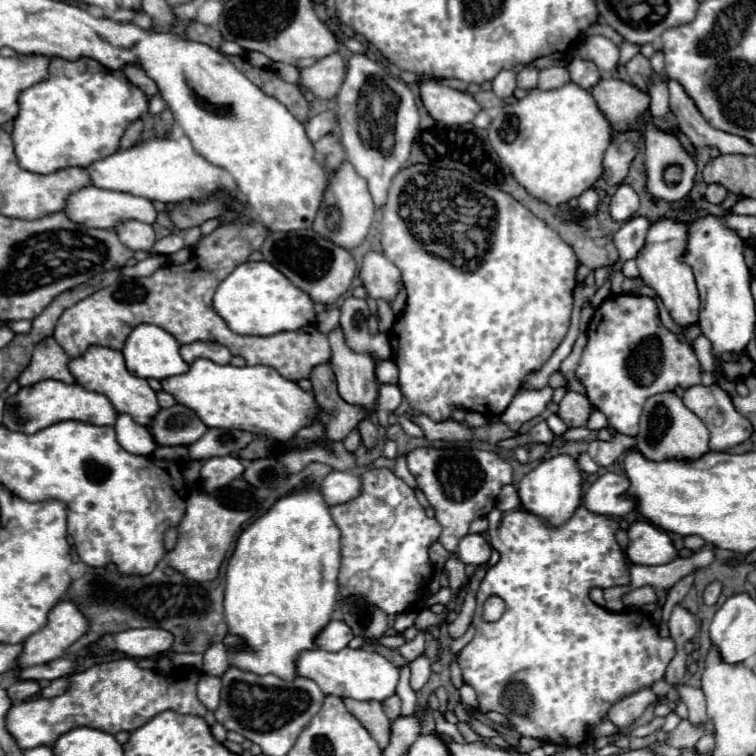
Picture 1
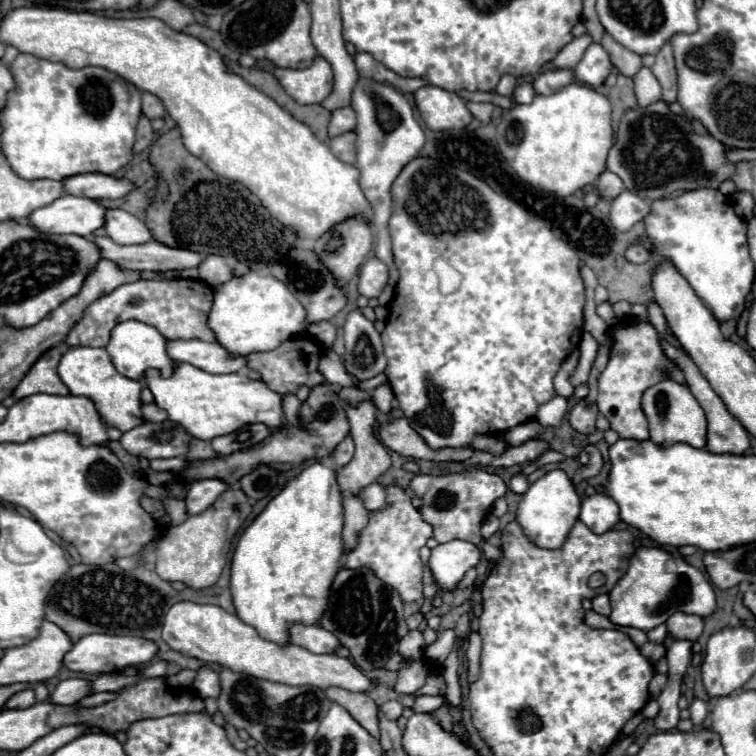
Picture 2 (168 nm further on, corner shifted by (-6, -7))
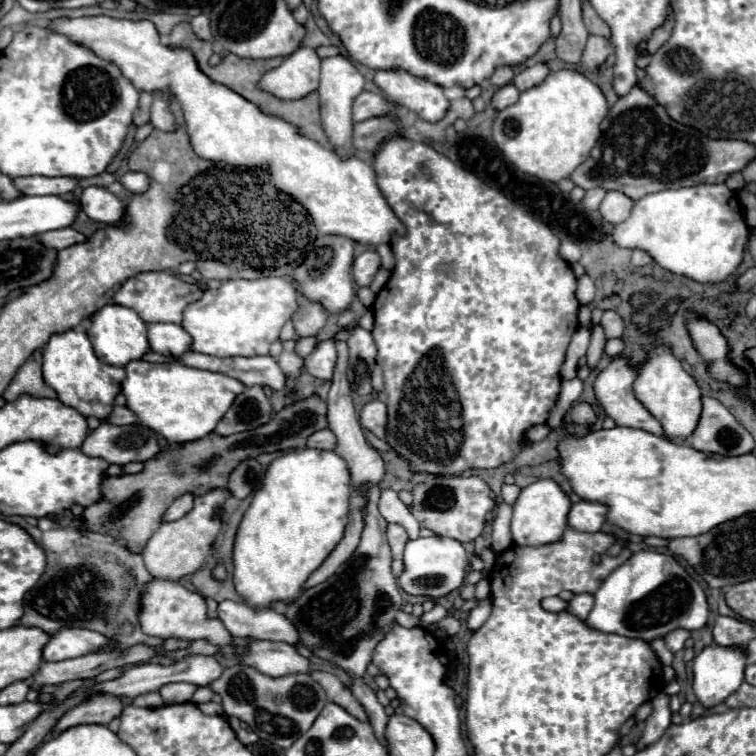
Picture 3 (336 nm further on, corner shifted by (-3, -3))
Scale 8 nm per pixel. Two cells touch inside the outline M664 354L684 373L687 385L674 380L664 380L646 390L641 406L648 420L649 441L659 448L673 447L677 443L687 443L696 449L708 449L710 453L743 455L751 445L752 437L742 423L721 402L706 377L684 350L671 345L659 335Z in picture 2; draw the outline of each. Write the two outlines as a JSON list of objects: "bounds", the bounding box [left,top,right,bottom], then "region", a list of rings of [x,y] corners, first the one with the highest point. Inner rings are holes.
[{"bounds":[659,335,752,454],"region":[[[659,335],[659,339],[660,344],[662,344],[664,354],[666,354],[667,357],[671,359],[678,368],[680,368],[680,371],[684,373],[688,383],[687,387],[689,387],[690,392],[694,395],[694,398],[697,403],[699,403],[700,407],[702,407],[702,410],[704,410],[708,424],[708,435],[705,449],[708,449],[710,453],[716,454],[745,454],[746,450],[749,449],[752,440],[748,431],[746,431],[742,423],[740,423],[740,421],[738,421],[738,419],[728,411],[726,406],[723,405],[718,394],[716,394],[714,389],[712,389],[706,377],[700,373],[698,367],[696,367],[696,364],[692,361],[689,355],[687,355],[684,350],[679,350],[674,347],[674,345],[671,345],[669,341],[666,341],[664,336]]]},{"bounds":[642,380,708,449],"region":[[[664,380],[646,390],[642,402],[642,411],[648,420],[649,441],[659,448],[673,447],[677,443],[687,443],[696,449],[704,449],[707,443],[708,424],[706,415],[694,395],[685,384],[674,380]]]}]

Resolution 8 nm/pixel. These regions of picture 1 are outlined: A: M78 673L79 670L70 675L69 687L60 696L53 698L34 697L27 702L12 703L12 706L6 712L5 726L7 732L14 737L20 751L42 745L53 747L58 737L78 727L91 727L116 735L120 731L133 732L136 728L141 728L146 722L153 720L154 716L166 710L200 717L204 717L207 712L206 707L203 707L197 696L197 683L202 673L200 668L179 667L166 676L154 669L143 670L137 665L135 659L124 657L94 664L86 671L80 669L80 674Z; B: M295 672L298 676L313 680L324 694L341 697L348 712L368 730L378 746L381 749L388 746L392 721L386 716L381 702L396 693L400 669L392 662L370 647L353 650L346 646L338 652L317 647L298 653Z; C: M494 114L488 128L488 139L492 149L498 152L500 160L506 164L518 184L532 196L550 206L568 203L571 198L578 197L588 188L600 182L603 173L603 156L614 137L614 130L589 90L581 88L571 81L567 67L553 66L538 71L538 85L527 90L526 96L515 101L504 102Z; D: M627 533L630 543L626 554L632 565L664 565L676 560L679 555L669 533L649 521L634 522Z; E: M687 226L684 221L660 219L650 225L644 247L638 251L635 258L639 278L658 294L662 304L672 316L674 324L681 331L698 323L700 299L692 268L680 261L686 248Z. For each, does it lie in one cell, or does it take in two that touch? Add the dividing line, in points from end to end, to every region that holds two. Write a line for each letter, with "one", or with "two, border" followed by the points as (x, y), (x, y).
A: one
B: two, border (341, 697), (346, 696), (359, 700), (373, 699), (380, 703)
C: two, border (571, 81), (553, 89), (537, 87)
D: one
E: one

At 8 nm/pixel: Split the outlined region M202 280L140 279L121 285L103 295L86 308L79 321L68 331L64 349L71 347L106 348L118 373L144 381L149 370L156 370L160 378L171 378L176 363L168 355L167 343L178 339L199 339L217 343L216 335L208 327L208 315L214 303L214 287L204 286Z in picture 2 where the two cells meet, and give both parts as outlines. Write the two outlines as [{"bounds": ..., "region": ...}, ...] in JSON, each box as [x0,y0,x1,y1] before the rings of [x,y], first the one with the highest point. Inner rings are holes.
[{"bounds":[64,279,217,349],"region":[[[140,279],[121,285],[112,293],[103,295],[86,308],[79,321],[68,331],[64,349],[71,347],[105,348],[110,341],[111,331],[123,321],[133,320],[146,323],[160,331],[169,341],[178,339],[199,339],[207,343],[217,343],[216,335],[208,327],[208,315],[214,303],[214,287],[204,286],[202,280],[164,279],[154,281]]]},{"bounds":[105,320,176,381],"region":[[[128,320],[118,323],[112,329],[110,341],[105,348],[112,357],[118,373],[128,379],[144,381],[149,370],[156,370],[160,378],[171,378],[171,375],[175,374],[176,363],[171,355],[168,355],[167,343],[168,340],[155,327],[140,323],[140,321]]]}]

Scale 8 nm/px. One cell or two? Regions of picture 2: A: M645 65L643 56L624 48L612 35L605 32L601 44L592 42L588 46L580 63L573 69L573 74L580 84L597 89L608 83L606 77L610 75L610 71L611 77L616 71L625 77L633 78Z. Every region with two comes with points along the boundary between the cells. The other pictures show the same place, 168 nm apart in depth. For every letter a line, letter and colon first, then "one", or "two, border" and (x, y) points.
A: two, border (601, 43), (609, 57), (614, 70)

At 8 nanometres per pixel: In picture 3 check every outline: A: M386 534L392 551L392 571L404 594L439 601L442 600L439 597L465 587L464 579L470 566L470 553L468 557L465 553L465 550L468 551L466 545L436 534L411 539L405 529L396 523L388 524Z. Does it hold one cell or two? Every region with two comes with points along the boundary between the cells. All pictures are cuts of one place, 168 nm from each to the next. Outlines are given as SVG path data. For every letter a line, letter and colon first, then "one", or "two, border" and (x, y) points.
A: two, border (409, 538), (401, 552), (401, 570), (395, 577)

